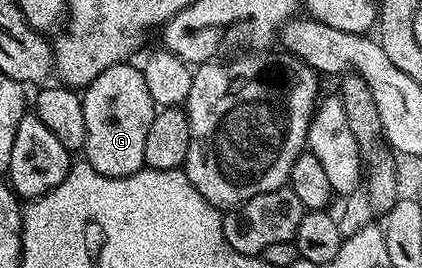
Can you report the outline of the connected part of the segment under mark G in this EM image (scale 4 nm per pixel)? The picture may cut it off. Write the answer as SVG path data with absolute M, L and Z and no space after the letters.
M128 61L110 65L82 91L86 117L86 141L82 155L95 171L106 177L130 177L145 170L146 133L158 108L146 89L143 70L132 65Z

